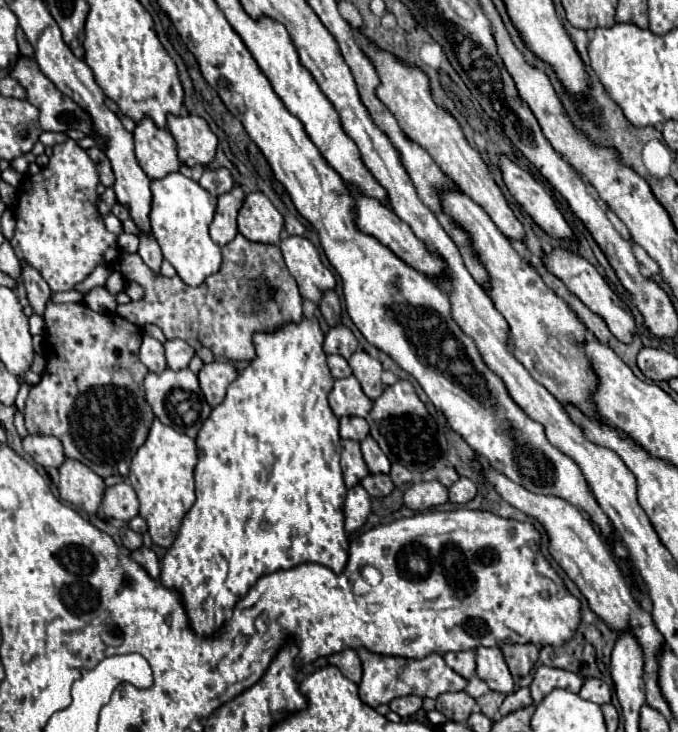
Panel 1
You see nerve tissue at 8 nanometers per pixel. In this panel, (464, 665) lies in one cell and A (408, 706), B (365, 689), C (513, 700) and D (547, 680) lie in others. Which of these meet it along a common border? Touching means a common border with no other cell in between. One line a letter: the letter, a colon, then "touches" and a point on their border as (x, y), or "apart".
A: apart
B: touches (453, 670)
C: apart
D: apart

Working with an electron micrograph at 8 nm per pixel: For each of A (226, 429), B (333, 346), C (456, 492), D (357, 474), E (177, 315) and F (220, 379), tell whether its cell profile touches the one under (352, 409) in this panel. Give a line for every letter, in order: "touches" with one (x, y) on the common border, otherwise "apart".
A: touches (329, 402)
B: apart
C: apart
D: apart
E: apart
F: apart

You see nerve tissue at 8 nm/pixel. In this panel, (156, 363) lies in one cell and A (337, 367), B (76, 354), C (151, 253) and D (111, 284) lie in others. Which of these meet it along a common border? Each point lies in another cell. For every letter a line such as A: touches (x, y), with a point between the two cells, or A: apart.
A: apart
B: touches (139, 358)
C: apart
D: apart

